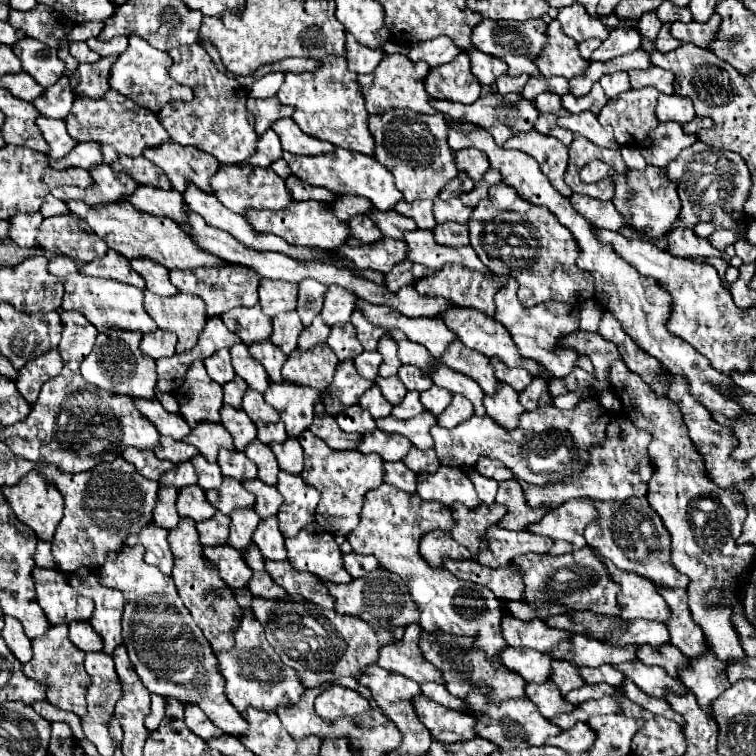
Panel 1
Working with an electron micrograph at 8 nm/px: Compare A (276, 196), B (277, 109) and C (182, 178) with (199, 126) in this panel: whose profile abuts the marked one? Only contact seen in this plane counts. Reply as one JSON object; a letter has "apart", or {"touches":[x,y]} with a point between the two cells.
{"A":{"touches":[230,164]},"B":{"touches":[252,115]},"C":{"touches":[198,149]}}

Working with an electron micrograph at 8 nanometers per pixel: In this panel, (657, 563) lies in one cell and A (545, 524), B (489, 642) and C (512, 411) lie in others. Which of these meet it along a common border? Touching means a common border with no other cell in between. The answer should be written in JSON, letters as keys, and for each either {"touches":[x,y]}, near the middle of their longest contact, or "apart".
{"A":{"touches":[591,523]},"B":"apart","C":"apart"}

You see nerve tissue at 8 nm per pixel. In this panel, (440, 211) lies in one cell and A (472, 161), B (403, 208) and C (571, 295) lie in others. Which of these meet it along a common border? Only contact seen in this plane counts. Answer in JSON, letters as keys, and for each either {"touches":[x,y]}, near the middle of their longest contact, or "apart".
{"A":"apart","B":{"touches":[433,213]},"C":{"touches":[470,216]}}

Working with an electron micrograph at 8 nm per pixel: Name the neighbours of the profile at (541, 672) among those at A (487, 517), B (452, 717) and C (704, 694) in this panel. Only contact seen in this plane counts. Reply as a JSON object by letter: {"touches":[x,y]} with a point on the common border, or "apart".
{"A":"apart","B":"apart","C":"apart"}

